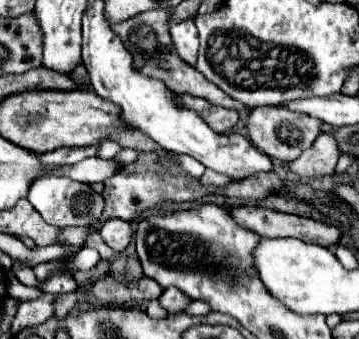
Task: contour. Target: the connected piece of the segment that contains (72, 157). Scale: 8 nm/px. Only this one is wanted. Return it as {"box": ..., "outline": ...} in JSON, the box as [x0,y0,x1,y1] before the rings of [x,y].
{"box":[41,145,99,167],"outline":[[[91,145],[91,147],[61,147],[61,149],[55,149],[51,153],[45,153],[41,155],[41,163],[45,167],[57,167],[57,165],[73,165],[85,157],[93,157],[97,155],[99,151],[99,145]]]}

